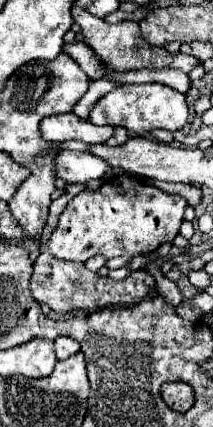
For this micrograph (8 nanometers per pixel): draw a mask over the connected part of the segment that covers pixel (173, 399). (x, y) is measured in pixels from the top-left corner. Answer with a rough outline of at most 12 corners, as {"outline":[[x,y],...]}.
{"outline":[[164,383],[162,399],[174,411],[194,405],[188,383]]}

